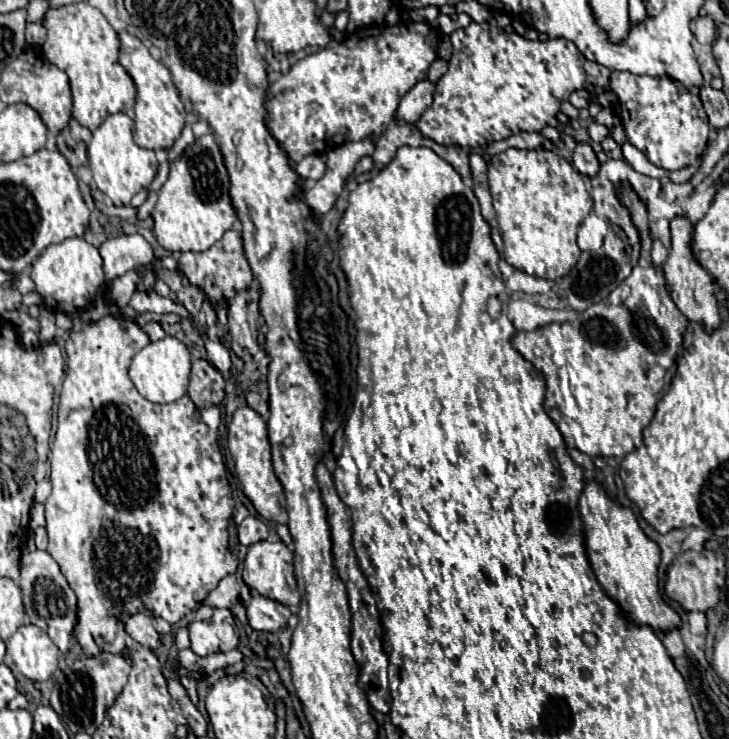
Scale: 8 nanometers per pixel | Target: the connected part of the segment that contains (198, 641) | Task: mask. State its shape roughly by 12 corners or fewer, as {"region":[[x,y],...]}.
{"region":[[229,609],[193,621],[191,649],[201,657],[235,649],[237,621]]}

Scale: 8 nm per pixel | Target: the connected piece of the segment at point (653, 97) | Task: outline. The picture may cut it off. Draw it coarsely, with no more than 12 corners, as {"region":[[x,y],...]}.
{"region":[[613,71],[627,139],[667,171],[697,165],[709,121],[695,89]]}

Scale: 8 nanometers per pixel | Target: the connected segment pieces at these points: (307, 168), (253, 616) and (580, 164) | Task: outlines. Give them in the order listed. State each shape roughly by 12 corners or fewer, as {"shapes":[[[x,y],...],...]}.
{"shapes":[[[325,153],[299,161],[295,171],[313,183],[325,175]],[[253,595],[247,607],[255,631],[287,627],[289,607]],[[577,143],[573,165],[593,177],[599,161],[587,143]]]}

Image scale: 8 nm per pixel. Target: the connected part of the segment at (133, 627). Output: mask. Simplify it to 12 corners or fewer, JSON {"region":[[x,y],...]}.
{"region":[[145,613],[131,615],[125,631],[143,647],[157,651],[161,635]]}

